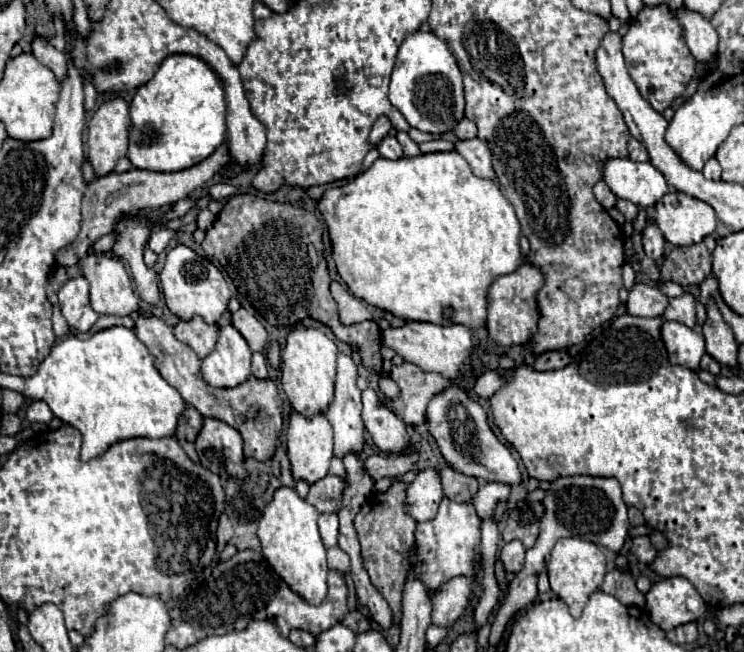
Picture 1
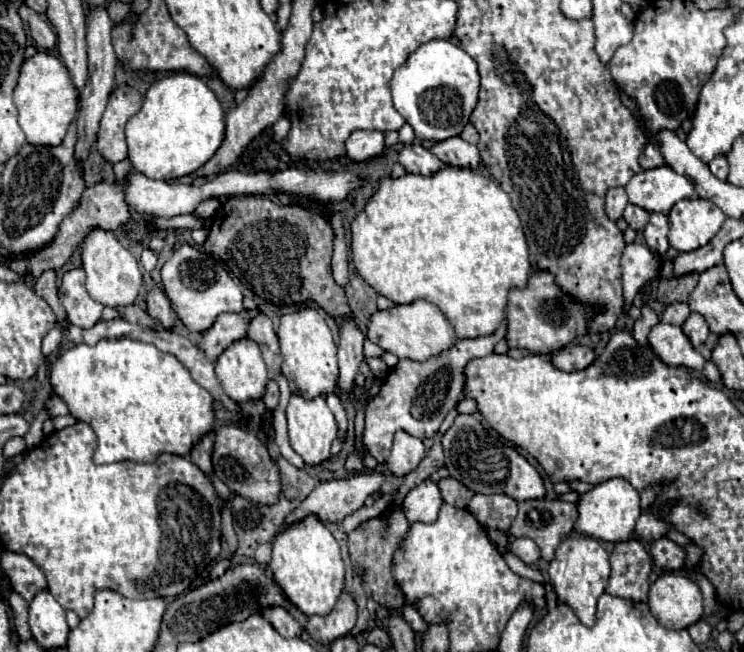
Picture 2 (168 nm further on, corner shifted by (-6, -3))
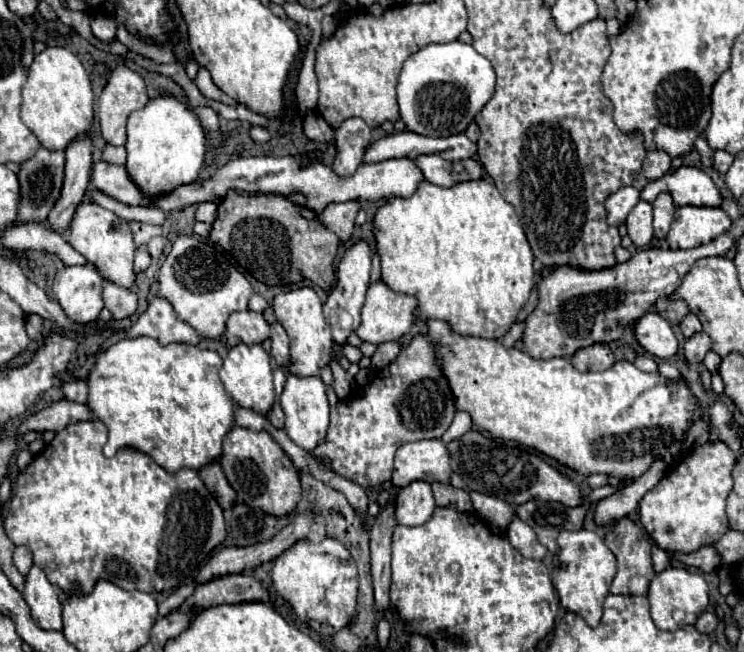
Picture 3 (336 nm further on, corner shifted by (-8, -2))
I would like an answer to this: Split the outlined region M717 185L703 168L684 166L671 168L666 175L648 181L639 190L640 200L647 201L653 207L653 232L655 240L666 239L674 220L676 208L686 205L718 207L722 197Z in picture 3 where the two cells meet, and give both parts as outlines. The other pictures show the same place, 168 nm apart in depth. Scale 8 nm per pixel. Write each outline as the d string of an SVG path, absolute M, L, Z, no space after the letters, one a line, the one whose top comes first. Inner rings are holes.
M671 168L666 175L648 181L639 190L640 200L652 204L661 194L670 194L676 208L686 205L718 207L722 197L717 185L703 168Z
M661 194L652 203L655 240L666 239L674 220L676 207L670 194Z

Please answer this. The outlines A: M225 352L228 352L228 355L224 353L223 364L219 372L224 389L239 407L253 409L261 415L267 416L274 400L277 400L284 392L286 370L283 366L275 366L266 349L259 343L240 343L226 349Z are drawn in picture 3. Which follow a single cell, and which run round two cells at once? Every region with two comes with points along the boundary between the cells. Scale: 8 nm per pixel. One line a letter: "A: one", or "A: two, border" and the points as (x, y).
A: two, border (274, 365), (272, 367), (272, 383), (274, 392), (278, 396)

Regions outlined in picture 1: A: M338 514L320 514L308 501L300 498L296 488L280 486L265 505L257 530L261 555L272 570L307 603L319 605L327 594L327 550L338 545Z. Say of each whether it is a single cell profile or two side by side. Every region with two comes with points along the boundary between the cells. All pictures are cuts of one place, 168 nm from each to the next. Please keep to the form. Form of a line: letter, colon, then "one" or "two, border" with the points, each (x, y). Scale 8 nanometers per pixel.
A: two, border (321, 514), (317, 518), (318, 532), (321, 542), (327, 549)

